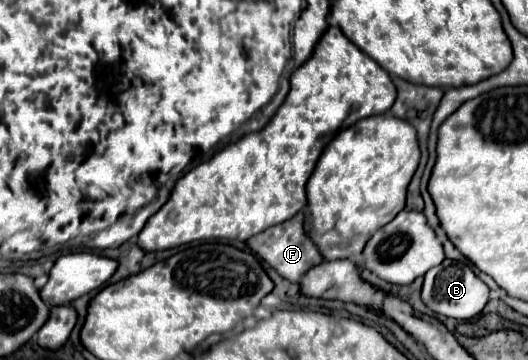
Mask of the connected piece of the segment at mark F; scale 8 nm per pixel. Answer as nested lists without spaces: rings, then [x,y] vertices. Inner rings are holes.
[[[298,212],[294,218],[290,218],[288,222],[282,222],[280,226],[272,226],[270,230],[256,234],[256,238],[248,240],[248,246],[290,282],[300,282],[300,278],[312,266],[322,262],[322,254],[318,252],[316,244],[310,240],[310,236],[306,236],[306,232],[304,232],[304,212]]]

